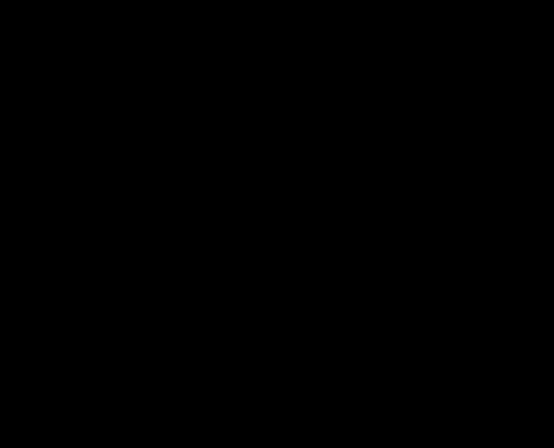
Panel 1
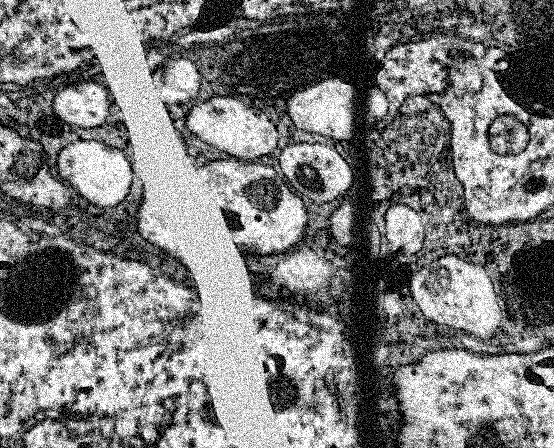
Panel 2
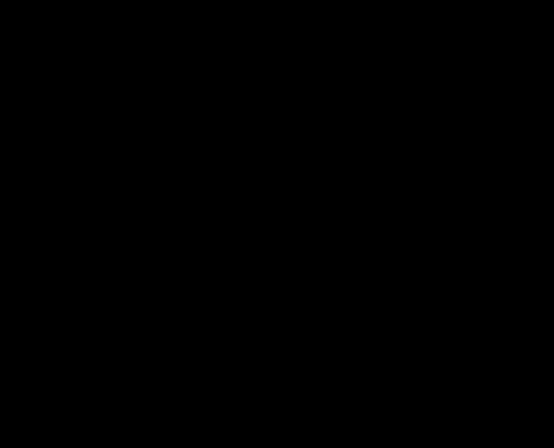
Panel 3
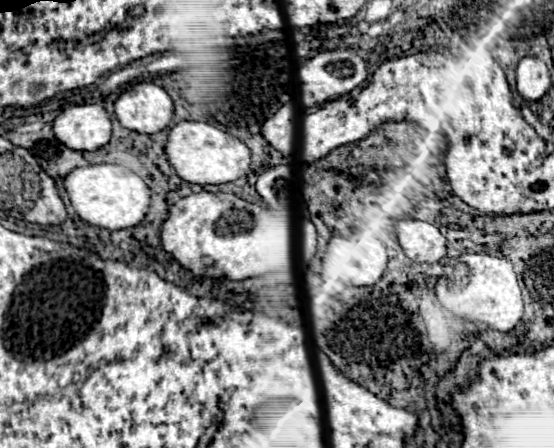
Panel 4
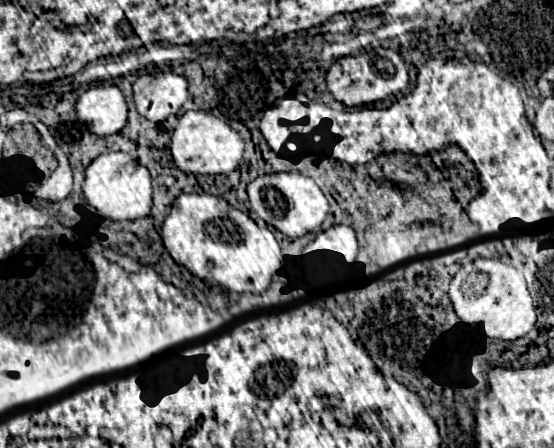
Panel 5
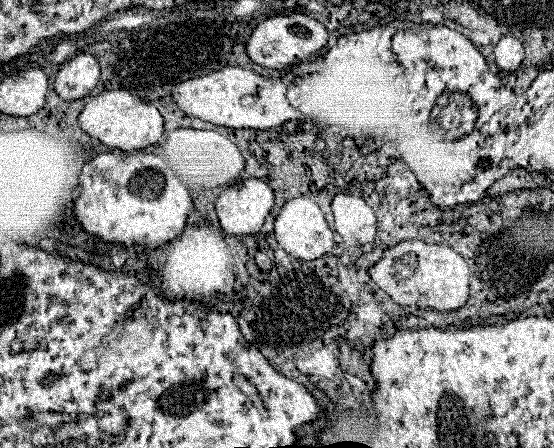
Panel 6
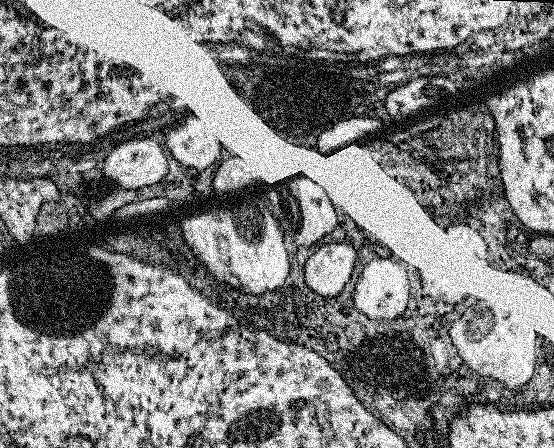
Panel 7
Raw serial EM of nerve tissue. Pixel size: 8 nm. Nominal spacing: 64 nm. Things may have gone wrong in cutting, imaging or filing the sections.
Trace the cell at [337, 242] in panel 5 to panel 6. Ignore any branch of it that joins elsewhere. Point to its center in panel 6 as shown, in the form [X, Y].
[242, 209]

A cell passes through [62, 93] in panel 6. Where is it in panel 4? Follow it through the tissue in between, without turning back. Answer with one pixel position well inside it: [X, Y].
[143, 109]

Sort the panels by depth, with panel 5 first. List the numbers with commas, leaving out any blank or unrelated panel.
5, 4, 7, 2, 6

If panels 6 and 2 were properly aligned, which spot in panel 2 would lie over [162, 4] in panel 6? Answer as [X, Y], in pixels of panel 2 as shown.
[264, 13]

